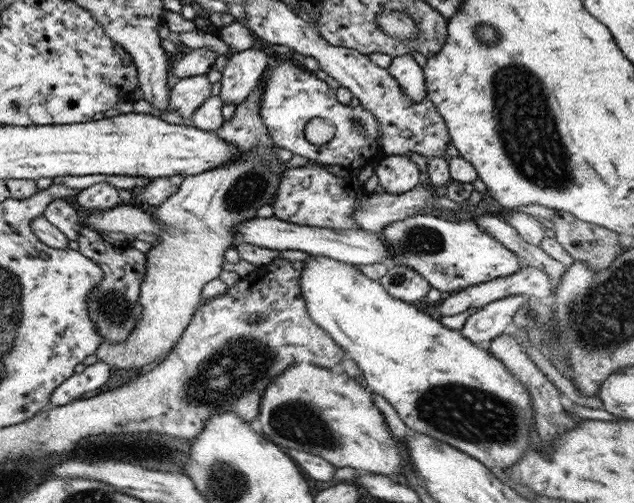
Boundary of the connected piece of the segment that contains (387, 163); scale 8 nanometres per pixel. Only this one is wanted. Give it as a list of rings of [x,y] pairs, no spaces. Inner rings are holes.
[[[386,155],[373,168],[385,193],[401,194],[421,184],[419,168],[407,155]]]

